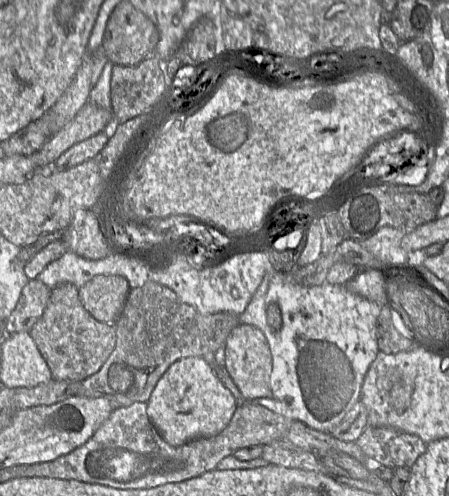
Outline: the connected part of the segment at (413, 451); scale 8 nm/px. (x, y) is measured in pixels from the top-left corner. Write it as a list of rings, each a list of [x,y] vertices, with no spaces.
[[[367,426],[355,442],[366,456],[394,469],[411,468],[427,446],[419,436],[393,427]]]

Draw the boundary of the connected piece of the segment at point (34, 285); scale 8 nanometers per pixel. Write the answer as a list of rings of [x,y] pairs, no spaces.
[[[31,279],[22,289],[15,309],[7,318],[5,333],[29,332],[47,306],[51,288],[39,279]]]

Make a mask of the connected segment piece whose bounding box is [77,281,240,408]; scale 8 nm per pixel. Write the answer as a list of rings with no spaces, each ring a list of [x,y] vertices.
[[[149,281],[130,289],[123,310],[115,323],[116,345],[102,367],[81,381],[79,394],[106,398],[113,407],[147,402],[157,382],[169,366],[192,356],[203,356],[225,346],[226,339],[238,326],[239,316],[232,312],[203,315],[181,301],[165,285]]]

